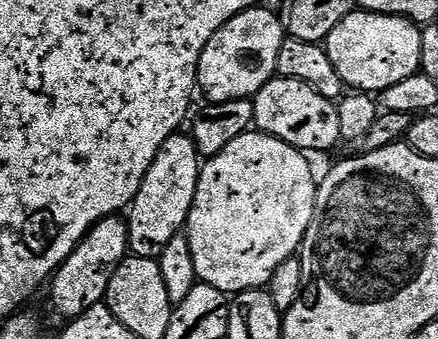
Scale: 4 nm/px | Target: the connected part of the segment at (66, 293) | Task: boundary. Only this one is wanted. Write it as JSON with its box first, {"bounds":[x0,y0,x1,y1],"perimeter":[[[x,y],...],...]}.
{"bounds":[50,216,128,321],"perimeter":[[[121,216],[100,220],[56,270],[50,281],[52,305],[64,321],[80,317],[106,298],[114,271],[128,255],[128,225]]]}

